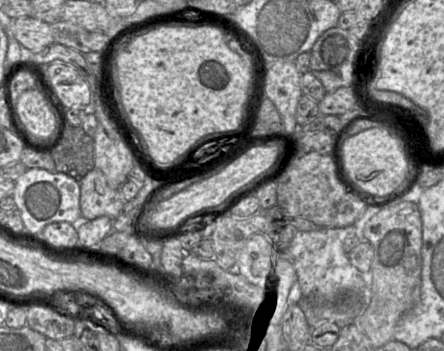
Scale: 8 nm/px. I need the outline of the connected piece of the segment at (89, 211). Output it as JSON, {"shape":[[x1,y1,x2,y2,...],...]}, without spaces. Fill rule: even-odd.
{"shape":[[94,168,77,180,80,185,80,210,83,219,93,220,102,216,116,219,121,214,125,201,120,188,112,189,99,169]]}

